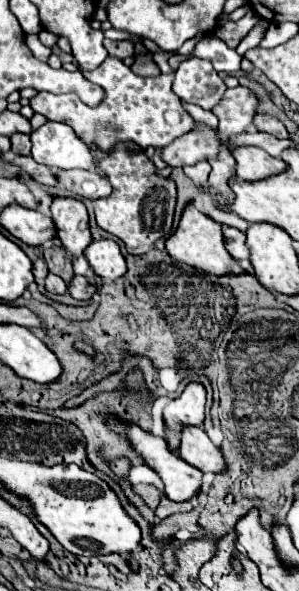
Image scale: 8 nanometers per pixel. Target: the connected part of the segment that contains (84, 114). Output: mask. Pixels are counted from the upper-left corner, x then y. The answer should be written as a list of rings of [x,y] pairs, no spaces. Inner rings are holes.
[[[106,57],[98,69],[86,73],[86,79],[104,87],[106,91],[106,97],[98,107],[92,109],[84,105],[74,93],[54,95],[46,91],[30,99],[30,107],[50,121],[62,121],[70,125],[88,147],[94,141],[102,151],[108,151],[116,141],[134,141],[142,149],[146,149],[148,145],[166,147],[176,137],[194,129],[194,119],[182,109],[178,95],[174,95],[172,91],[174,74],[140,77],[134,75],[130,67],[122,63],[122,59]]]

